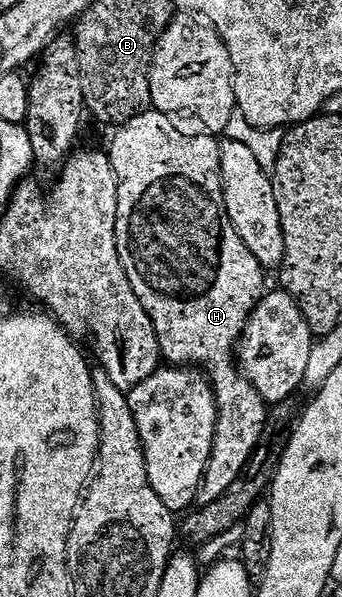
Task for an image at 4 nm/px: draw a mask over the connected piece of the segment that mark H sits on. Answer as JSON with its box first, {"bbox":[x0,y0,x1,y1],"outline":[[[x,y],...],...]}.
{"bbox":[107,109,269,507],"outline":[[[150,109],[147,113],[135,117],[131,122],[118,126],[114,130],[117,132],[113,135],[113,144],[107,147],[107,154],[111,165],[115,169],[115,177],[119,185],[119,205],[117,206],[117,224],[115,225],[119,261],[131,281],[131,289],[135,289],[135,297],[143,305],[147,317],[151,317],[151,325],[155,329],[155,337],[159,341],[162,360],[174,367],[192,365],[194,368],[204,371],[209,382],[213,384],[213,392],[217,402],[217,432],[213,438],[213,448],[211,449],[211,457],[205,470],[205,476],[200,489],[197,490],[195,503],[197,507],[202,507],[203,505],[211,505],[211,501],[215,501],[215,497],[223,497],[223,493],[227,493],[227,488],[235,482],[235,477],[239,477],[239,473],[243,473],[255,445],[259,445],[259,437],[263,433],[265,422],[269,420],[269,407],[265,402],[265,398],[258,393],[255,385],[251,385],[251,381],[245,379],[239,366],[238,356],[235,354],[241,342],[241,337],[245,333],[245,327],[253,315],[253,310],[266,294],[265,275],[267,275],[267,271],[266,268],[259,265],[259,261],[255,261],[255,257],[251,257],[251,249],[247,249],[247,245],[243,245],[239,233],[235,233],[235,225],[231,225],[231,217],[227,217],[227,205],[223,201],[223,185],[221,184],[220,142],[208,133],[184,135],[173,123],[176,122],[162,111]]]}

